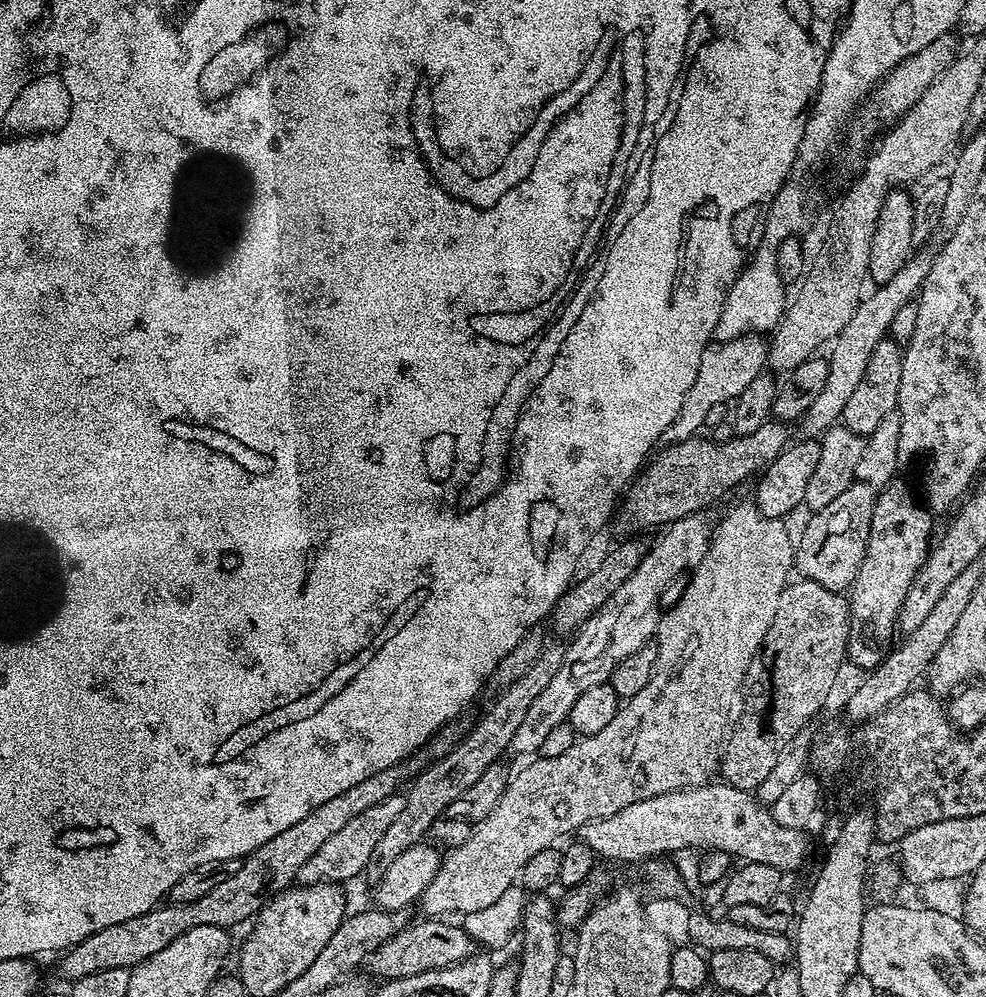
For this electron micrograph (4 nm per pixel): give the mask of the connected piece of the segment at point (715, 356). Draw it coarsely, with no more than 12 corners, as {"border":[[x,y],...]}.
{"border":[[760,334],[709,344],[663,443],[697,435],[768,364]]}

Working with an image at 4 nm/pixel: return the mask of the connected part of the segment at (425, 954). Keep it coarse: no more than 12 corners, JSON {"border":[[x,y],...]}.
{"border":[[422,918],[368,955],[381,981],[448,968],[475,951],[469,933]]}

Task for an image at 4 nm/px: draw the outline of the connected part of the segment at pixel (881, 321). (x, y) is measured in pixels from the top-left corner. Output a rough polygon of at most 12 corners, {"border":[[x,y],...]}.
{"border":[[913,251],[861,299],[831,341],[830,375],[799,421],[820,438],[837,427],[874,346],[916,300],[933,253]]}

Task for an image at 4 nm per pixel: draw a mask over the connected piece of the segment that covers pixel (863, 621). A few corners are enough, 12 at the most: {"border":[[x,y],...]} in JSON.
{"border":[[903,478],[876,493],[848,600],[847,659],[892,651],[934,516]]}

